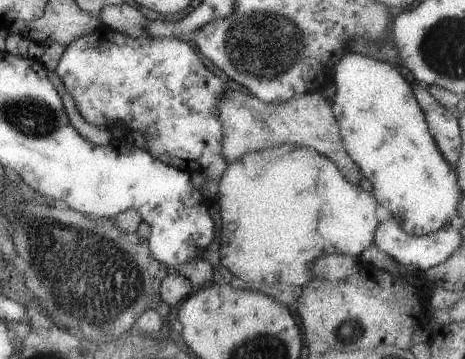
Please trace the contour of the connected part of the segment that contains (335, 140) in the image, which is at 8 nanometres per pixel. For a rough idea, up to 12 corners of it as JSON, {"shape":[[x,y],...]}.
{"shape":[[227,86],[216,103],[226,164],[281,144],[324,155],[358,186],[329,99],[280,104]]}

